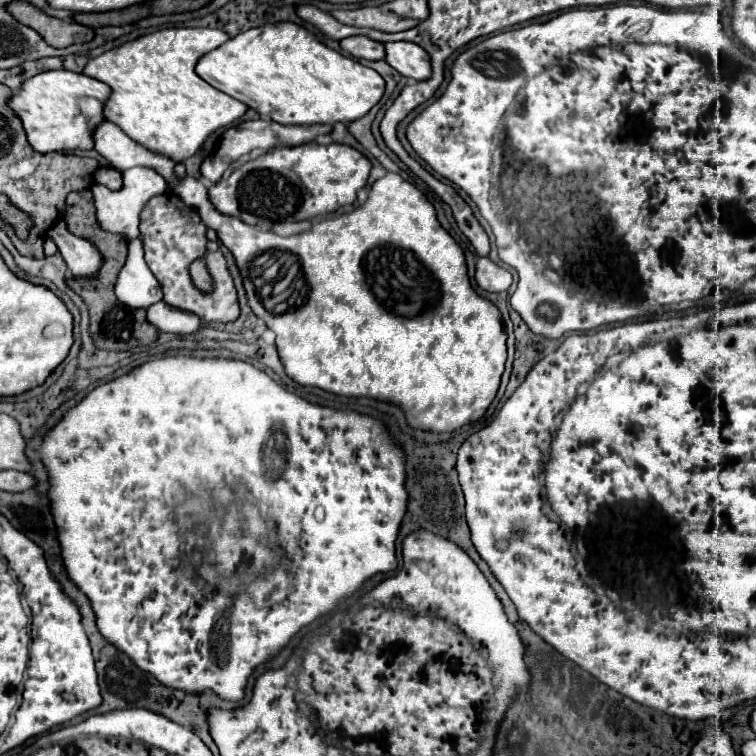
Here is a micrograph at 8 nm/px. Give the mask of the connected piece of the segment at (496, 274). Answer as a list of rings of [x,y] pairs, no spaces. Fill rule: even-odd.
[[[488,256],[476,260],[476,282],[488,292],[504,292],[512,284],[512,274],[496,266]]]

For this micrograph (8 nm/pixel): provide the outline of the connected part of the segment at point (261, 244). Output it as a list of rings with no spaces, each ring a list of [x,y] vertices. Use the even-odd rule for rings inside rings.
[[[108,120],[96,128],[94,144],[110,166],[120,172],[132,166],[152,166],[154,170],[160,170],[174,186],[174,192],[200,214],[202,222],[218,232],[218,238],[234,254],[242,272],[250,308],[272,332],[276,332],[280,362],[294,382],[302,386],[316,386],[336,396],[358,396],[394,404],[404,410],[412,428],[426,432],[454,432],[484,416],[498,392],[506,362],[506,332],[500,310],[490,300],[474,292],[468,280],[462,248],[440,226],[434,206],[426,200],[426,196],[402,176],[388,172],[372,184],[364,206],[350,214],[318,222],[310,232],[286,238],[274,232],[262,232],[238,218],[216,212],[208,200],[208,190],[200,180],[186,176],[178,182],[172,170],[174,162],[144,150]],[[270,250],[290,250],[300,260],[310,286],[310,300],[298,310],[280,316],[270,314],[262,306],[248,272],[250,262]]]

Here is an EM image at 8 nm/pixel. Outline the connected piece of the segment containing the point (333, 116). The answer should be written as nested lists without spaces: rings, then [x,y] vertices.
[[[280,22],[252,28],[204,56],[196,72],[210,86],[254,108],[264,120],[278,124],[354,122],[368,114],[384,94],[382,76],[322,44],[306,28]]]

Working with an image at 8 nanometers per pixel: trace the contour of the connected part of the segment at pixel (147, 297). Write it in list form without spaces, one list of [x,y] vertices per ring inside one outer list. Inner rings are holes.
[[[134,238],[128,246],[128,262],[120,270],[114,286],[116,298],[130,308],[148,308],[164,298],[160,282],[144,262],[142,238]]]

